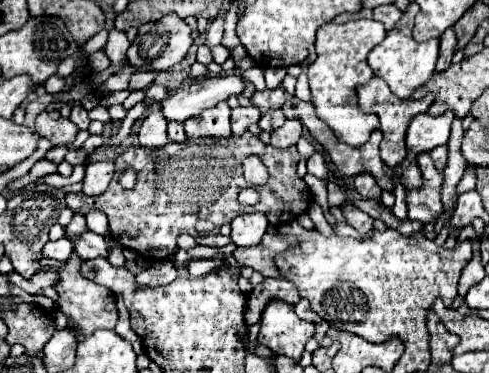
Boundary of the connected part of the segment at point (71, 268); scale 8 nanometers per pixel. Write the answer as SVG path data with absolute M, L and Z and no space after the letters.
M71 254L71 258L67 260L65 268L59 270L59 276L61 280L57 282L55 290L59 292L59 300L57 300L57 306L63 310L63 314L69 318L69 326L75 328L81 336L91 336L95 330L113 330L115 324L117 324L117 306L115 306L115 294L105 288L105 286L99 286L87 278L81 276L79 272L79 266L81 266L81 258L77 258L77 254Z

